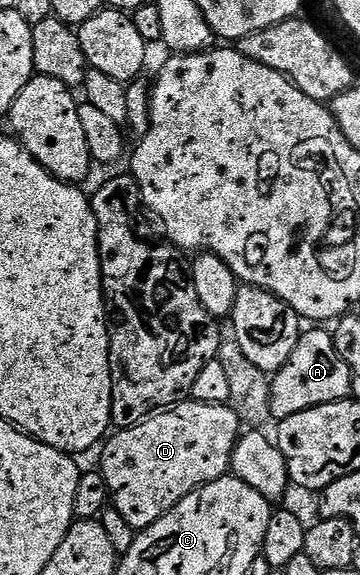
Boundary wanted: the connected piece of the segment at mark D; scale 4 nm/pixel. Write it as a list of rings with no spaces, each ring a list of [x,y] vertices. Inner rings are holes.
[[[194,400],[177,402],[144,418],[135,426],[116,429],[101,446],[101,473],[107,485],[110,505],[115,506],[121,516],[125,516],[126,522],[136,532],[149,528],[199,486],[222,478],[230,471],[233,448],[240,433],[241,423],[230,405],[218,406]]]

